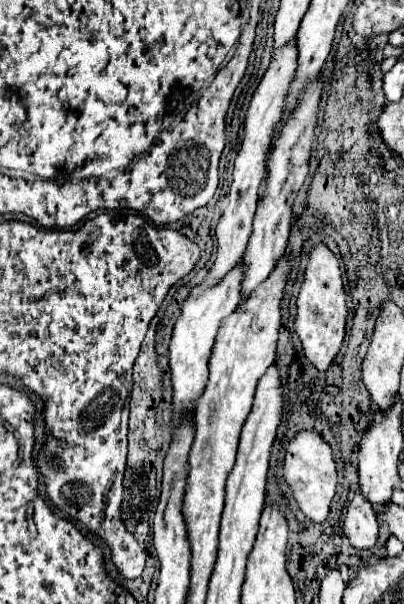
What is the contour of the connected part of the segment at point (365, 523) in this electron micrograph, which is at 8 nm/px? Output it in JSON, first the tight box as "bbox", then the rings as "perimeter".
{"bbox":[343,487,379,551],"perimeter":[[[357,487],[353,499],[347,505],[347,515],[345,515],[343,531],[349,537],[351,545],[355,549],[363,551],[363,549],[369,549],[369,547],[375,545],[377,529],[379,529],[377,513],[373,511],[369,499],[363,497],[361,487]]]}

